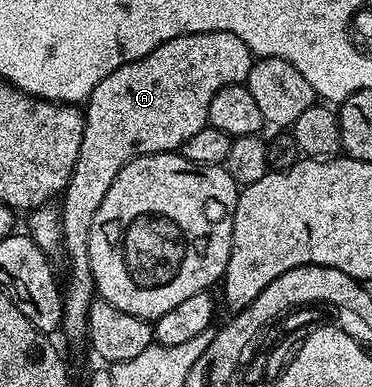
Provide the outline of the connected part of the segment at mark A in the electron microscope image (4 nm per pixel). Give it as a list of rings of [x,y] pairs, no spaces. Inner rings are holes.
[[[187,32],[184,36],[177,36],[156,46],[152,54],[128,62],[120,66],[120,70],[112,70],[112,74],[108,74],[108,78],[104,78],[104,82],[92,90],[90,99],[84,104],[86,125],[84,138],[80,142],[80,154],[60,203],[62,252],[70,259],[62,288],[61,326],[61,331],[66,332],[68,339],[81,341],[86,335],[88,310],[96,298],[88,254],[92,218],[96,218],[96,210],[100,210],[100,202],[104,202],[104,194],[108,194],[108,186],[112,186],[116,174],[120,174],[122,167],[138,156],[178,152],[182,144],[188,142],[188,138],[200,134],[200,130],[207,127],[208,106],[212,98],[216,98],[216,90],[229,84],[245,84],[255,59],[248,46],[244,46],[244,42],[231,32]]]

